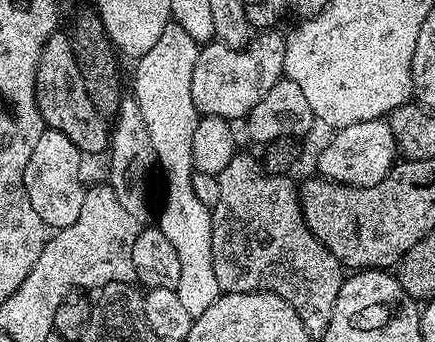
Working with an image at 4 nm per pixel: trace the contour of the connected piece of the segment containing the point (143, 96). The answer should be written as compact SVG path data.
M170 21L159 35L159 40L142 58L136 59L137 71L133 74L132 97L143 112L143 124L151 135L155 148L160 177L163 179L163 201L159 206L159 225L163 236L171 240L179 256L179 284L177 294L180 302L197 318L215 300L222 290L215 280L215 260L211 260L212 209L195 196L193 188L192 136L199 115L195 100L191 100L191 72L197 59L199 43L177 22Z

